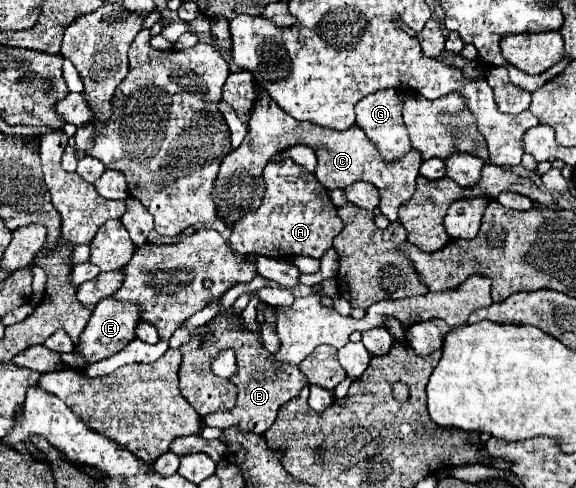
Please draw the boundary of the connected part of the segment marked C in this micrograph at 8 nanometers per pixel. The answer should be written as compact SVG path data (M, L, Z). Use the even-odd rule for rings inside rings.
M259 88L259 96L251 108L251 118L249 118L249 132L245 142L237 148L231 150L219 168L215 186L213 186L213 200L219 212L219 218L225 220L227 226L235 226L243 216L249 212L255 212L261 202L263 202L263 168L267 162L285 152L287 148L295 144L305 144L315 150L317 154L317 168L315 176L317 180L327 188L345 188L351 186L359 180L373 184L379 190L379 210L391 220L397 220L397 210L399 206L409 200L415 192L415 178L419 176L419 166L421 166L421 154L419 150L411 148L405 156L397 158L395 162L385 162L375 144L365 136L365 132L353 124L347 130L329 130L323 126L315 126L313 122L295 122L289 114L283 114L275 102L271 102L271 96L267 96L267 90Z

